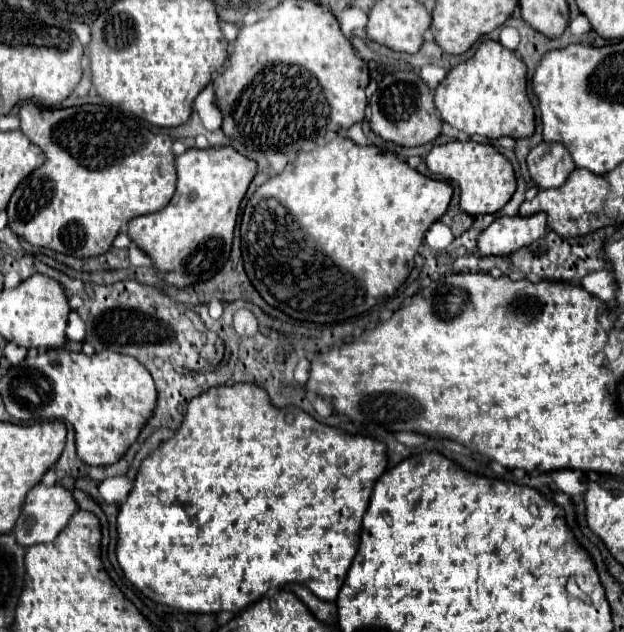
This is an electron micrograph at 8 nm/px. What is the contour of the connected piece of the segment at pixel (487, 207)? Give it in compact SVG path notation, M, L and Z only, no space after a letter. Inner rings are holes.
M452 141L446 145L438 145L428 153L426 165L432 173L458 183L460 209L468 215L496 213L510 201L512 193L516 191L516 177L510 161L506 161L492 145L486 145L486 143Z

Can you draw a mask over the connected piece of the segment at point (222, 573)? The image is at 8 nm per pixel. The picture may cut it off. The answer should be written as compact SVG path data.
M254 383L212 387L188 403L188 413L180 429L176 431L176 435L162 441L142 461L134 479L134 487L128 499L120 505L118 519L116 519L118 565L124 571L124 577L134 587L138 587L146 597L186 613L220 613L220 611L240 613L250 603L264 597L270 589L284 587L288 583L300 583L308 587L322 601L336 601L340 585L344 583L344 573L348 573L348 565L352 563L352 557L356 555L358 549L360 521L368 507L372 487L384 471L386 471L386 445L382 441L348 435L340 429L322 425L298 407L276 409L270 405L268 395Z

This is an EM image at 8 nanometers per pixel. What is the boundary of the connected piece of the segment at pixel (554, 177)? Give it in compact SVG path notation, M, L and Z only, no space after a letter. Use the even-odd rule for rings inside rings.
M544 141L528 153L526 167L530 177L540 189L562 187L566 177L574 169L572 157L568 157L568 151L562 145L546 145ZM564 169L566 169L566 177L564 177Z

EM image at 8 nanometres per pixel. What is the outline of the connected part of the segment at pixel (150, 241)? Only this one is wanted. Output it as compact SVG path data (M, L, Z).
M194 147L182 153L180 157L176 157L176 171L178 171L178 185L170 203L162 211L132 219L128 223L128 237L152 259L154 269L162 273L162 281L166 285L184 289L212 279L228 261L238 207L256 173L256 163L252 159L246 159L232 147L218 147L218 149Z

